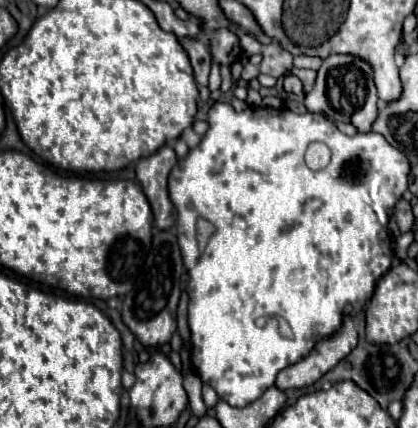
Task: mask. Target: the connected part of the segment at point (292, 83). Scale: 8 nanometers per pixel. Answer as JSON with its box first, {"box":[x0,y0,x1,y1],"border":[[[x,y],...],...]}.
{"box":[285,76,303,96],"border":[[[285,76],[285,92],[287,94],[295,94],[295,96],[303,96],[303,84],[301,84],[301,80],[297,78],[297,76]]]}

